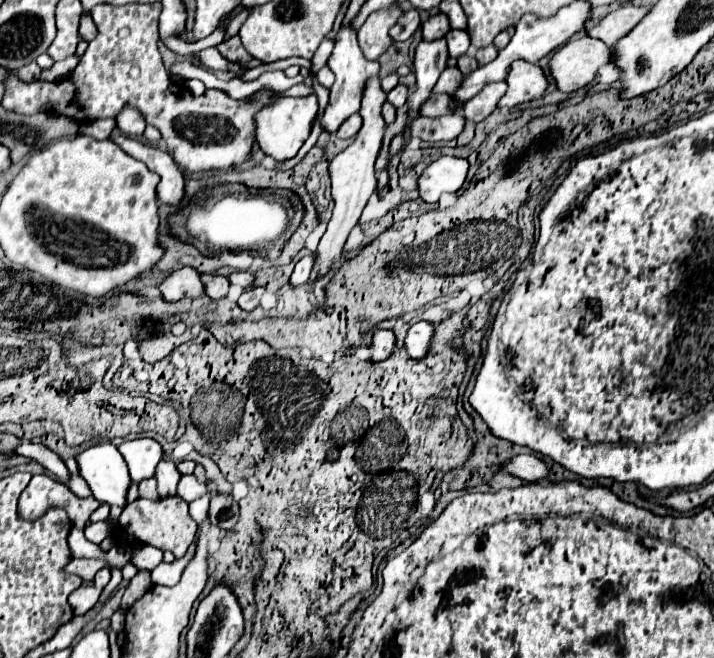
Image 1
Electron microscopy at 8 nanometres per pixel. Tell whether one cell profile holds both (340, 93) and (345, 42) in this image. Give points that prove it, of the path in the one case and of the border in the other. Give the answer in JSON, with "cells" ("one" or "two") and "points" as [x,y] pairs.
{"cells":"one","points":[[354,69]]}

